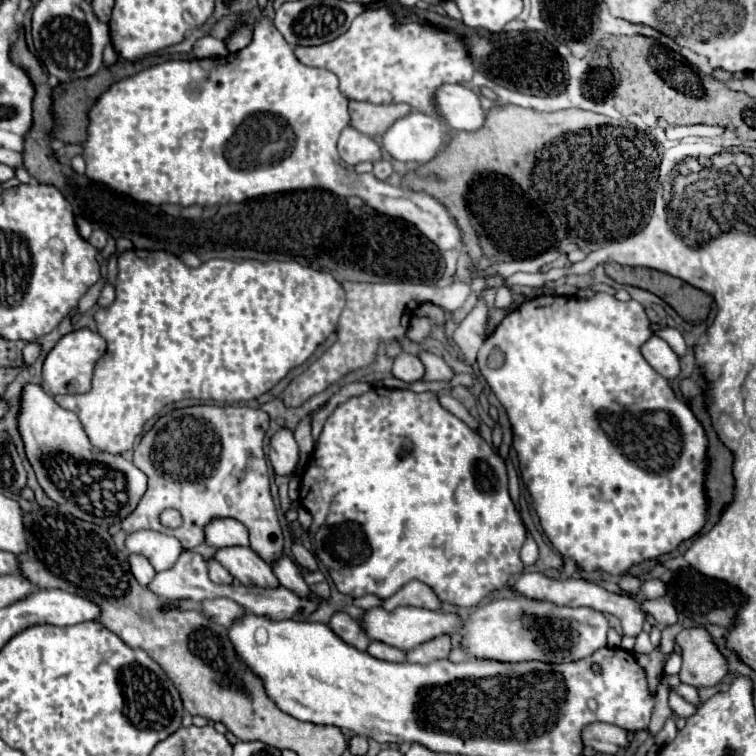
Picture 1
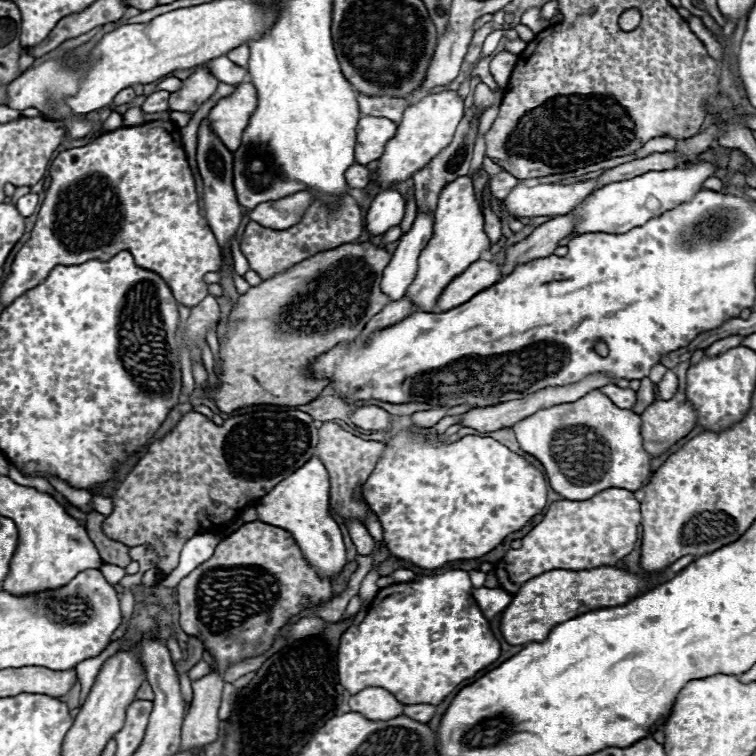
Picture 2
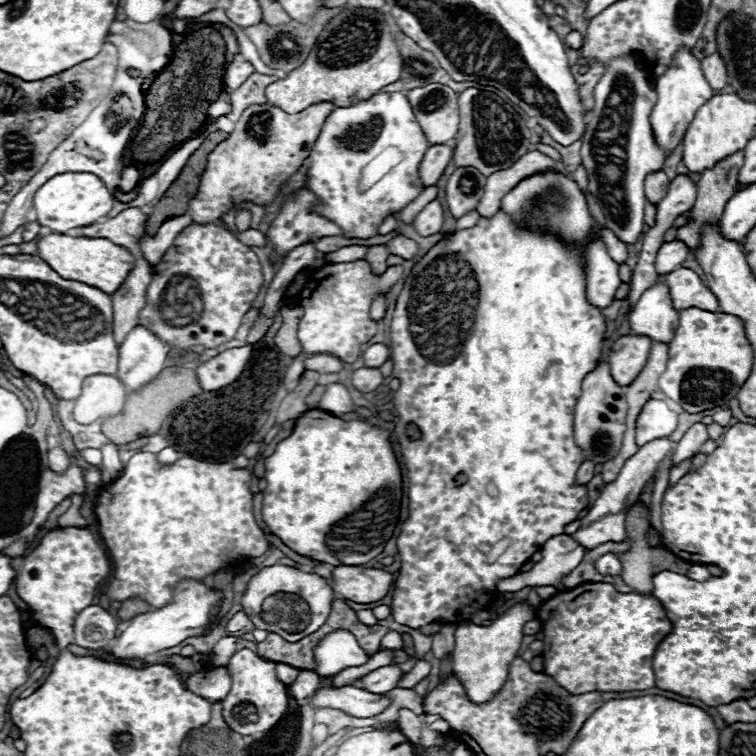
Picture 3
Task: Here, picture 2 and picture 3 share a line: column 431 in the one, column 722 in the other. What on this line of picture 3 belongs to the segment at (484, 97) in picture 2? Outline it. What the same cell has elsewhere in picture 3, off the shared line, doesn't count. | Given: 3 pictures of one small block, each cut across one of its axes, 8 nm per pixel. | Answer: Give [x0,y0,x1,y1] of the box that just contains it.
[678,152,744,250]

